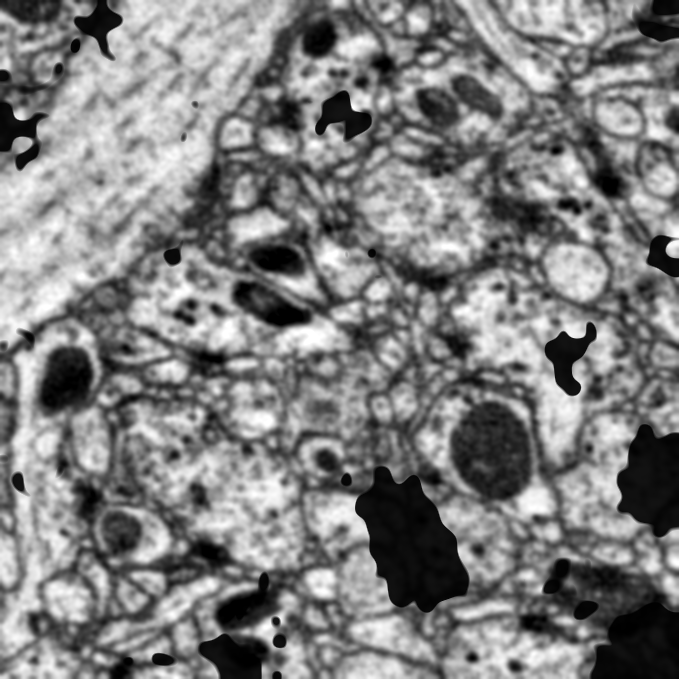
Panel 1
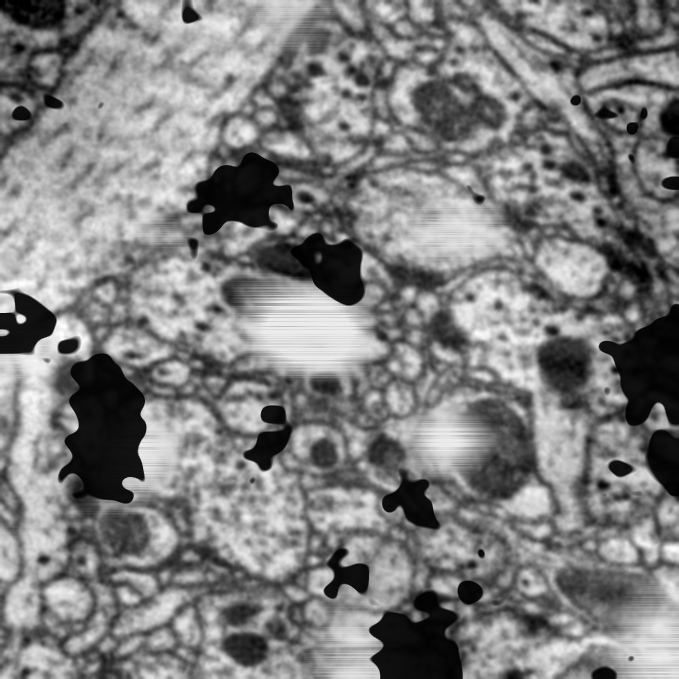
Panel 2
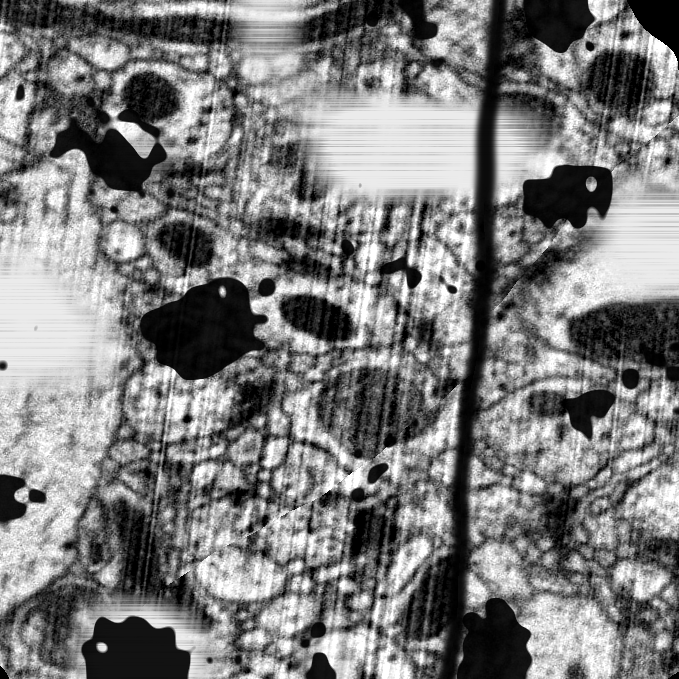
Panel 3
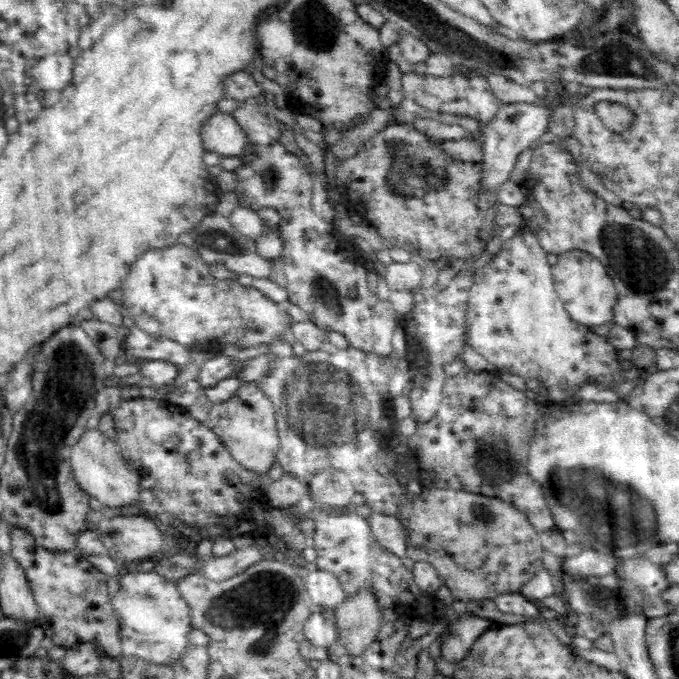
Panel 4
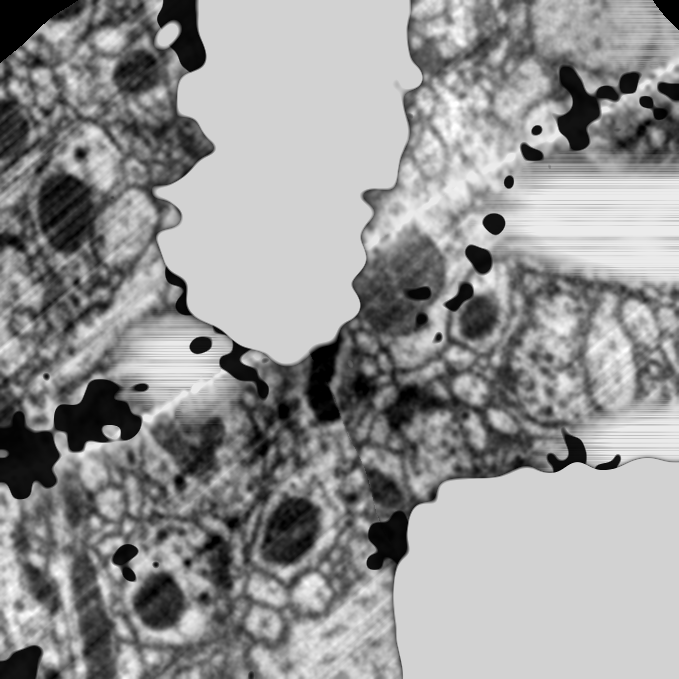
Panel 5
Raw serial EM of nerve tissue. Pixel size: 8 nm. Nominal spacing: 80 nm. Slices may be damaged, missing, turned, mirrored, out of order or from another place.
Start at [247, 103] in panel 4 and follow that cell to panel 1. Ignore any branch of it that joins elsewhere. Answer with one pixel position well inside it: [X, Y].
[274, 140]

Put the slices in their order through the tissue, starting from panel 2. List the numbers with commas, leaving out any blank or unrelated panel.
2, 1, 4, 3, 5

